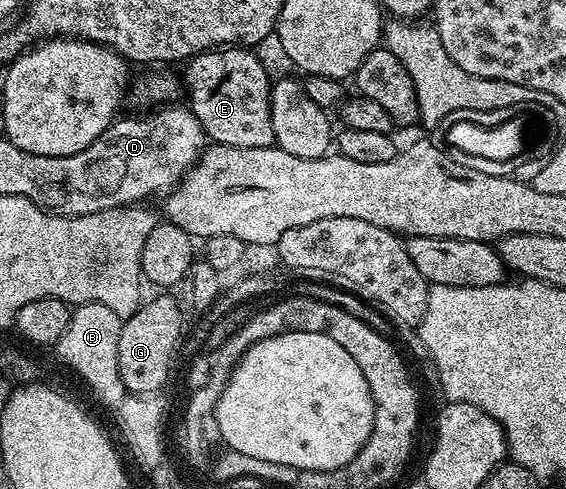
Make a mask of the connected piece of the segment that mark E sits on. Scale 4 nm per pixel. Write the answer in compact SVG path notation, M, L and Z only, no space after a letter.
M217 48L203 54L193 54L183 67L182 86L188 90L187 105L193 116L202 124L205 135L213 143L234 148L266 148L275 143L274 120L270 120L270 100L272 87L268 70L260 63L260 58L248 48Z

